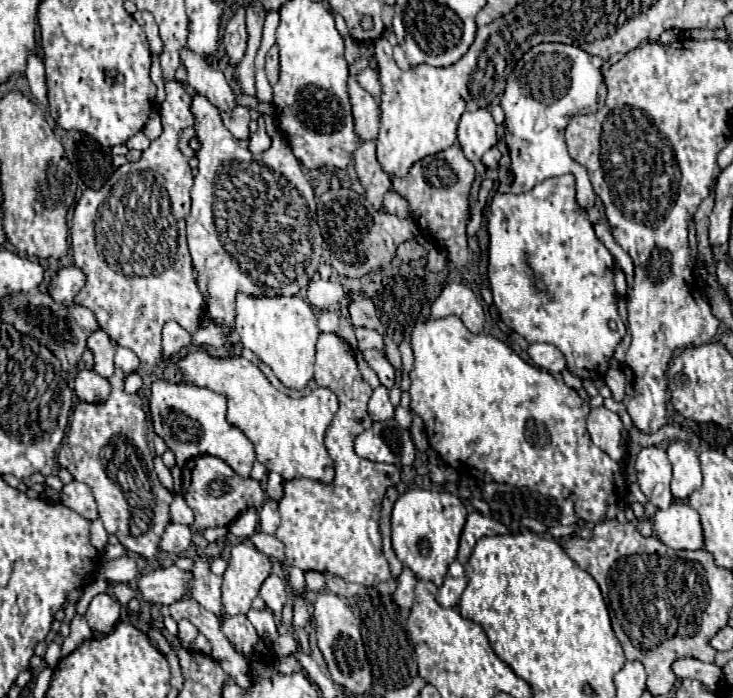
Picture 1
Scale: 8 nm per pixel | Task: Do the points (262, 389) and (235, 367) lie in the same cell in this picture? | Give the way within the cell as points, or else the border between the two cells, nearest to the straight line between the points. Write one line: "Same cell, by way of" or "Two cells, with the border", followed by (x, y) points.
Same cell, by way of (248, 377)

